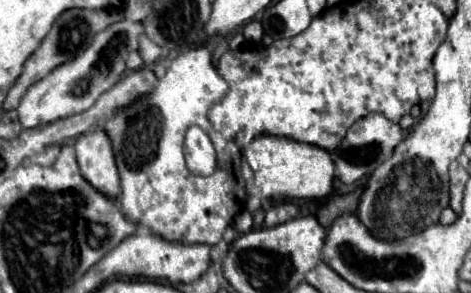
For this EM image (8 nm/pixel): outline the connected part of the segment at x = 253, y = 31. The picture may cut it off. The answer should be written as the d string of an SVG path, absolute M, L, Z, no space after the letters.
M249 22L245 28L243 28L243 36L245 40L251 40L251 42L259 42L261 36L263 36L263 30L261 30L261 24L259 22Z

